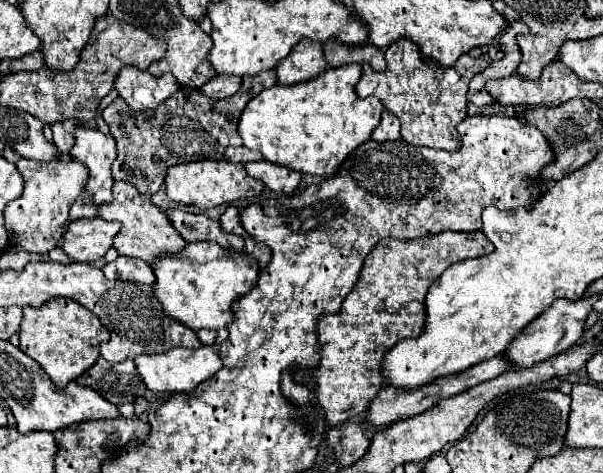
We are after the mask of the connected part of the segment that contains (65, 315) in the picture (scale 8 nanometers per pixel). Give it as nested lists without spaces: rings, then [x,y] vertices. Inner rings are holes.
[[[52,298],[40,308],[24,306],[24,318],[20,324],[20,350],[36,360],[58,388],[64,388],[68,382],[76,380],[98,360],[98,346],[106,342],[108,336],[108,330],[100,324],[96,314],[80,306],[76,300]]]

